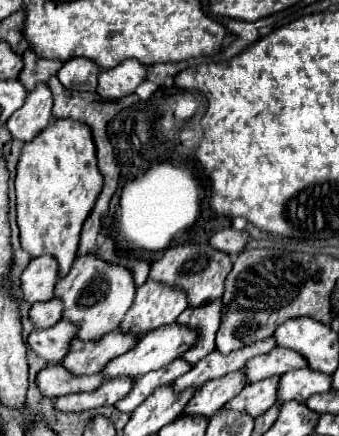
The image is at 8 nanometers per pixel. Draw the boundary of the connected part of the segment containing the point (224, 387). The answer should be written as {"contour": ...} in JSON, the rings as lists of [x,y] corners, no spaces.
{"contour":[[[243,370],[229,372],[227,376],[221,376],[219,380],[209,380],[195,392],[191,402],[187,404],[187,414],[201,414],[201,416],[213,416],[221,406],[225,406],[231,398],[239,394],[239,390],[247,384]]]}

